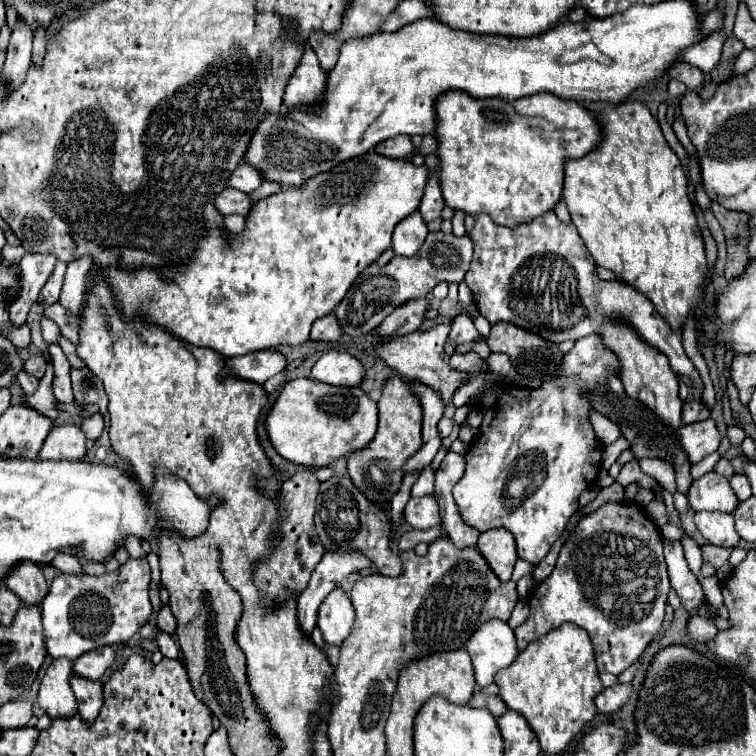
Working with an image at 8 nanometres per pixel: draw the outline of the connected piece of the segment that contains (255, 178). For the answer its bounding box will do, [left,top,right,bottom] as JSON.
[228,164,268,194]

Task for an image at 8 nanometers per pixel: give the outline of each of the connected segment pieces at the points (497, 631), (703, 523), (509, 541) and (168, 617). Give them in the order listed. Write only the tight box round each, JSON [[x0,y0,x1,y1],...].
[[466,620,518,688],[694,512,740,548],[478,528,518,582],[156,606,176,634]]

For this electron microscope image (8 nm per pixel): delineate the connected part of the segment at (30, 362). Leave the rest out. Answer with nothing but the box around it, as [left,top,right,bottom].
[24,354,46,380]

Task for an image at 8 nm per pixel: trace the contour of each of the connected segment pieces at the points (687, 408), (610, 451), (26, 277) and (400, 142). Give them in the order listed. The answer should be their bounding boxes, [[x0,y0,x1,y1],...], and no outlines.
[[682,402,710,424],[602,436,630,470],[10,252,56,324],[374,136,414,158]]

